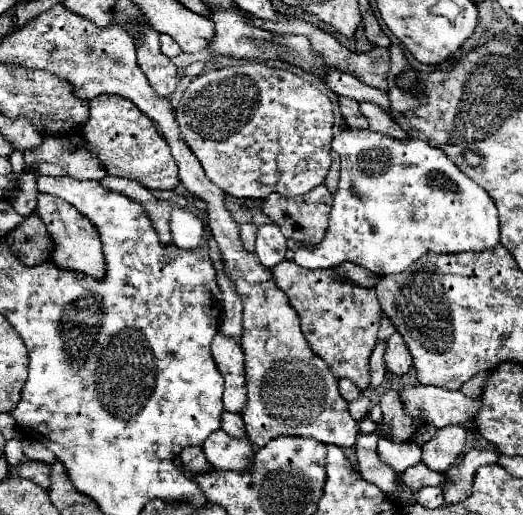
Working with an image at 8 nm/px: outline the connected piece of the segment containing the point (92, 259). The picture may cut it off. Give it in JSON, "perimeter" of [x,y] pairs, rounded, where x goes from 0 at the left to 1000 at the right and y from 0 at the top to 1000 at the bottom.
{"perimeter":[[[75,377],[67,412],[82,423],[82,431],[90,435],[90,450],[105,466],[105,485],[98,493],[98,505],[105,505],[109,517],[120,517],[124,524],[159,528],[178,540],[197,540],[201,501],[197,501],[197,485],[193,485],[193,466],[170,423],[163,423],[132,392],[105,384],[101,377]]]}

